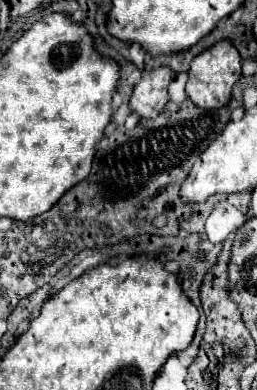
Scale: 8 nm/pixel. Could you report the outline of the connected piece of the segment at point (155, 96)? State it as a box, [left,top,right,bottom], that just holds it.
[130,67,174,119]

